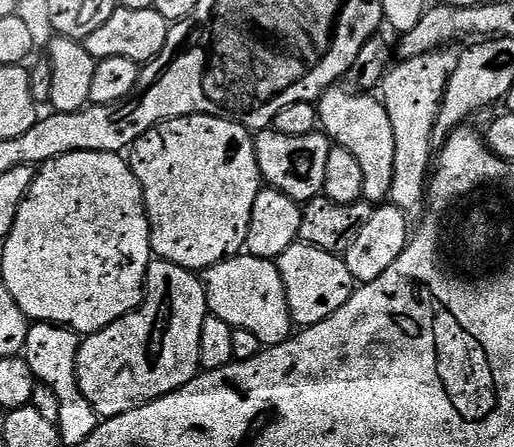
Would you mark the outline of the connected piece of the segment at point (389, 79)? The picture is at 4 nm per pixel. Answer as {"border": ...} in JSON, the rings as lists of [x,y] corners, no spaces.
{"border":[[[441,47],[415,59],[398,62],[384,74],[379,84],[381,103],[389,115],[396,140],[393,183],[388,198],[409,215],[419,210],[422,204],[424,206],[426,200],[426,186],[435,153],[431,146],[432,129],[444,99],[445,87],[459,62],[459,54],[456,48]]]}

